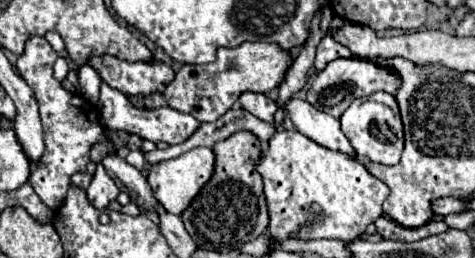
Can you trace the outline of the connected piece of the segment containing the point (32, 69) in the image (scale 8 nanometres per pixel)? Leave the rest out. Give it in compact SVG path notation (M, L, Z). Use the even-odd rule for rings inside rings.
M31 36L25 42L23 54L17 58L19 76L33 88L37 96L39 112L43 120L43 132L45 132L45 152L39 164L33 168L29 176L29 184L51 210L55 210L59 202L65 198L65 192L69 188L69 178L75 172L85 172L85 166L89 164L91 146L107 140L105 128L97 116L97 108L89 104L83 96L65 90L61 82L53 78L55 60L57 60L57 52L49 46L49 42L43 36Z

